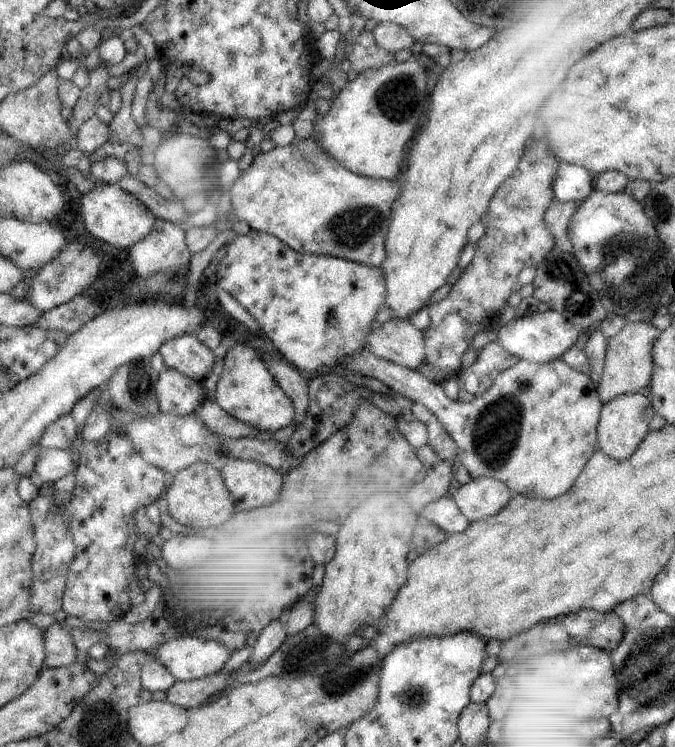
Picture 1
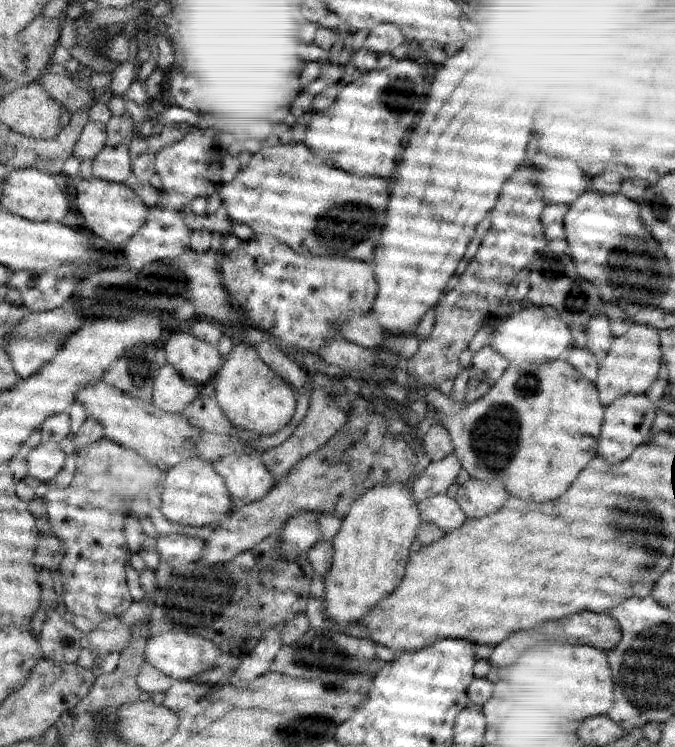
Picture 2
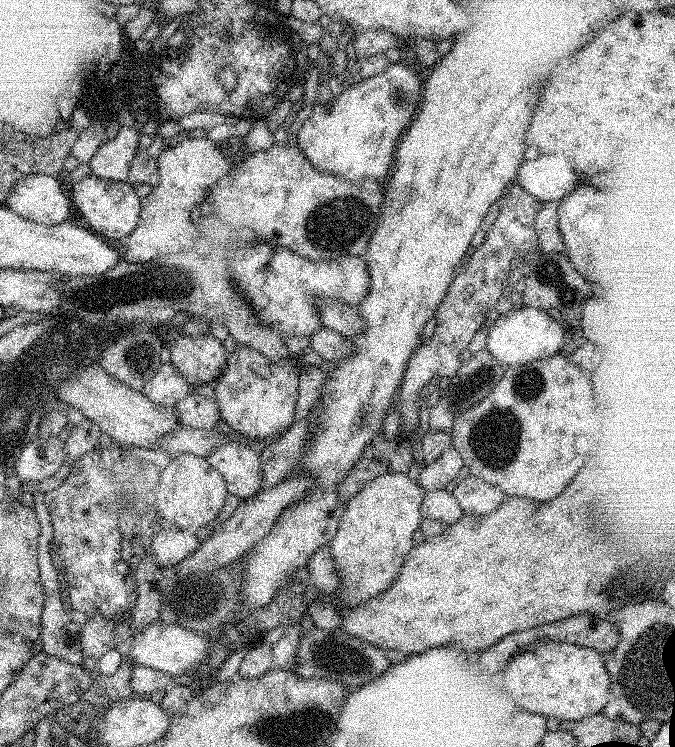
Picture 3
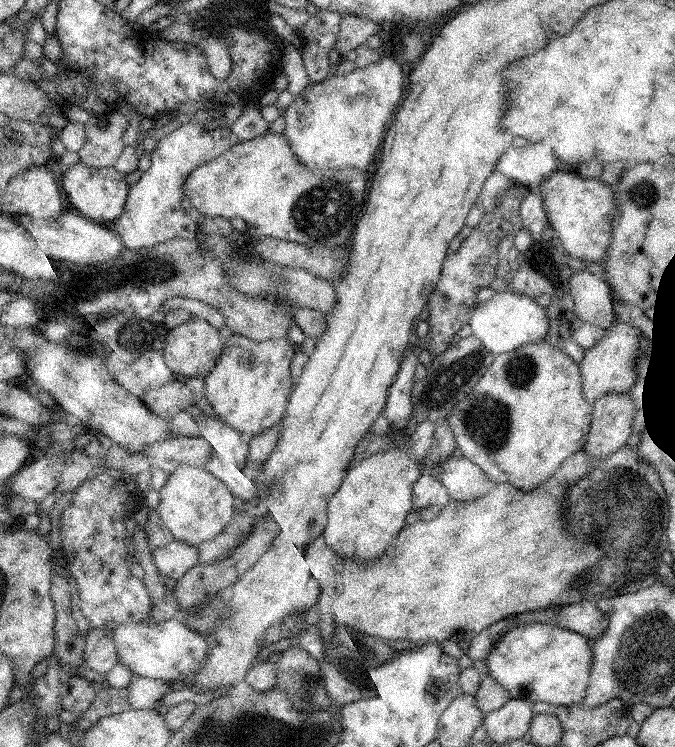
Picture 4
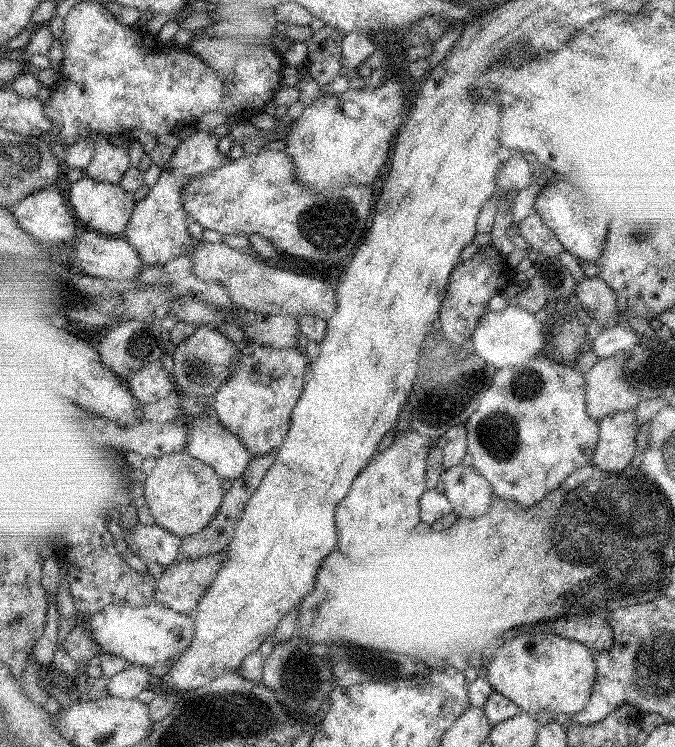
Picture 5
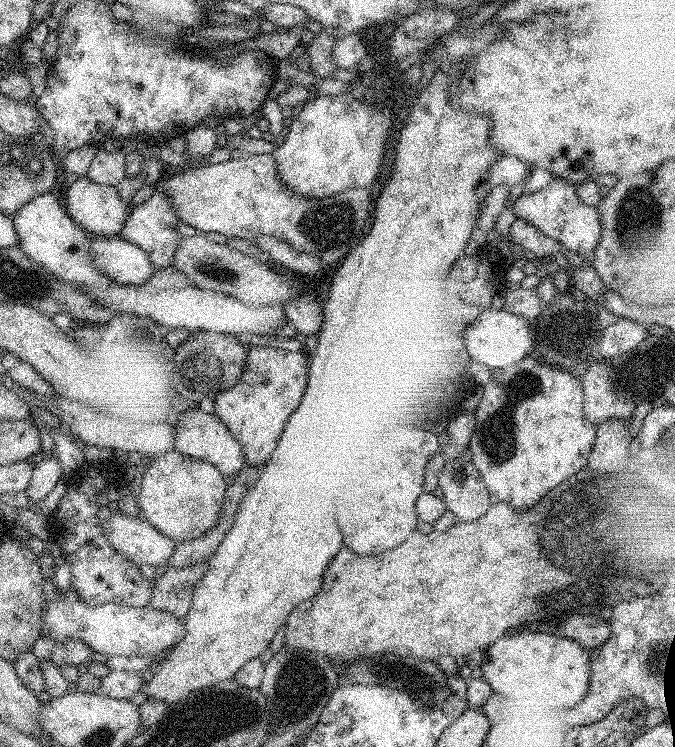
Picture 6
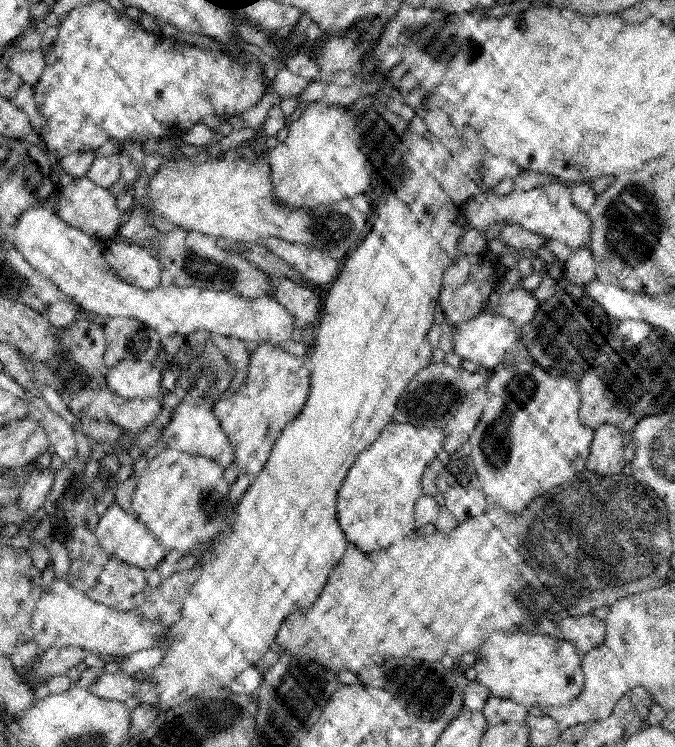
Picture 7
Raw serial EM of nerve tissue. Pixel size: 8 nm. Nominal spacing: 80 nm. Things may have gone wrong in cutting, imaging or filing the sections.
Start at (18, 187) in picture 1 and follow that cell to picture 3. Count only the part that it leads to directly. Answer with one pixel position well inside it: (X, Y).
(39, 198)

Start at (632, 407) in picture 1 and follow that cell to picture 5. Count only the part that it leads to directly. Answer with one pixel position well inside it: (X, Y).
(617, 442)

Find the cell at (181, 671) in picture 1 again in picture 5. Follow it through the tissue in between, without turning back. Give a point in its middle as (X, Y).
(154, 634)

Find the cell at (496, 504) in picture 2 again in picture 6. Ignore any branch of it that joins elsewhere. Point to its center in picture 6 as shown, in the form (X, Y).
(465, 493)

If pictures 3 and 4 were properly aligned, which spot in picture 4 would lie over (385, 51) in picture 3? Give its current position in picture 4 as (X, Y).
(376, 38)

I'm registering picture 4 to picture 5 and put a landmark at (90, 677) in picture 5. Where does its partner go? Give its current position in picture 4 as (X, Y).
(99, 690)

